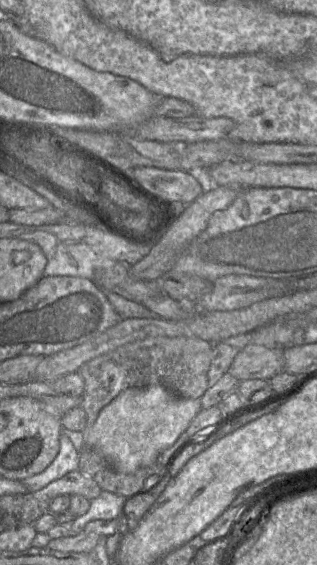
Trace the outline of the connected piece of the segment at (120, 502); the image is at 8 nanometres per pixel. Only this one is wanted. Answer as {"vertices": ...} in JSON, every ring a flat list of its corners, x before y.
{"vertices":[[102,491,101,494,91,500,88,512,76,518,74,521,66,523,70,530,70,535,78,535,83,532,87,523,94,520,117,519,122,513,127,498,109,491]]}

